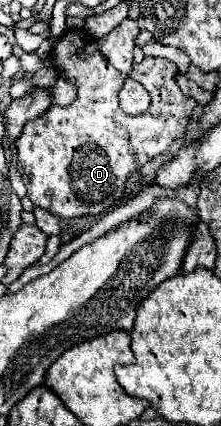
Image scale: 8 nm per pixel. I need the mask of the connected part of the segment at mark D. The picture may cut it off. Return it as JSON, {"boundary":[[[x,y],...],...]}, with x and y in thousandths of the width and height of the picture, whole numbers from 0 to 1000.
{"boundary":[[[308,68],[244,106],[226,124],[226,153],[344,204],[344,237],[308,251],[235,246],[199,270],[127,284],[109,293],[100,317],[72,326],[81,350],[81,397],[100,406],[100,425],[127,444],[127,462],[163,486],[226,495],[253,509],[380,509],[443,505],[489,495],[552,462],[570,444],[570,425],[606,401],[624,401],[652,383],[742,359],[805,322],[833,317],[869,256],[887,237],[842,228],[787,190],[796,153],[760,138],[724,134],[652,134],[652,143],[615,148],[588,181],[661,204],[688,228],[679,256],[633,275],[579,275],[534,251],[534,214],[561,200],[561,176],[543,176],[452,124],[443,96],[380,68]]]}

